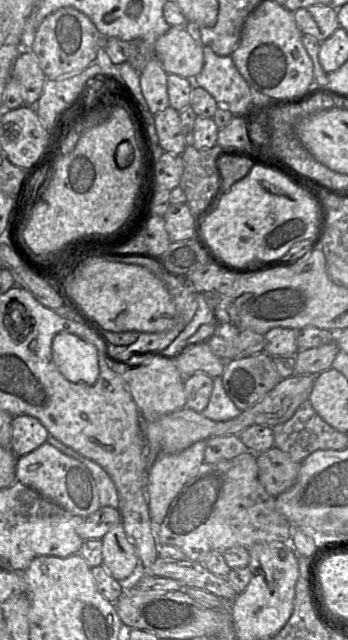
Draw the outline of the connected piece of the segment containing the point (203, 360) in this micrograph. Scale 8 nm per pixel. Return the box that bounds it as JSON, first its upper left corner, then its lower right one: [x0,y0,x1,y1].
[173,342,226,378]

